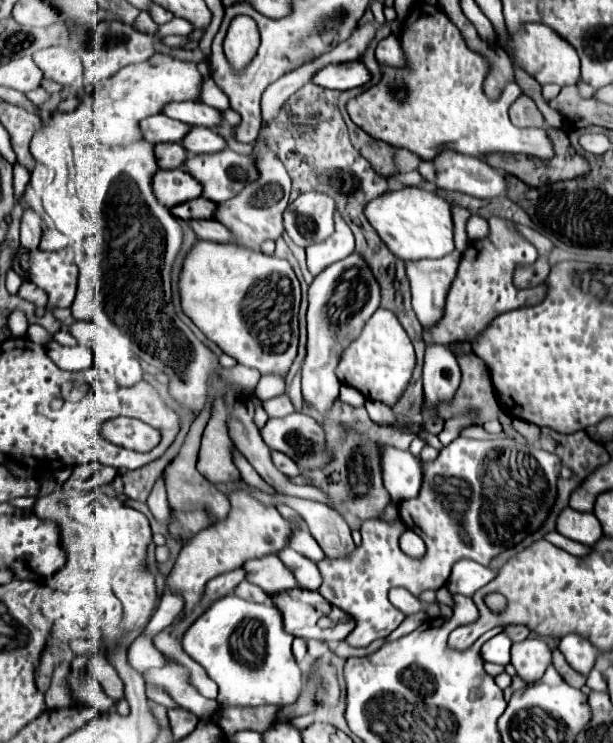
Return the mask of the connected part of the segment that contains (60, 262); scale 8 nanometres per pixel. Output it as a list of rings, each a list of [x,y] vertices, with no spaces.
[[[33,251],[31,253],[31,281],[47,291],[49,307],[69,307],[77,291],[77,265],[73,261],[73,251]]]

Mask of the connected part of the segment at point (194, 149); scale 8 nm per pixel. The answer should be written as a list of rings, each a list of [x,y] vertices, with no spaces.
[[[193,127],[187,137],[185,137],[185,143],[183,147],[193,153],[193,155],[209,155],[209,153],[219,153],[227,147],[225,139],[215,133],[213,129],[207,129],[207,127]]]

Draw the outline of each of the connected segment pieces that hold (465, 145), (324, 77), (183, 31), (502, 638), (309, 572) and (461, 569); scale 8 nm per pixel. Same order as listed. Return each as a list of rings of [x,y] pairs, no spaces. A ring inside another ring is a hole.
[[[425,1],[413,5],[403,25],[401,45],[409,67],[383,67],[383,81],[347,103],[349,117],[365,133],[393,147],[407,149],[423,161],[433,161],[445,149],[479,159],[485,159],[489,153],[525,153],[537,159],[553,157],[553,145],[545,127],[525,129],[509,121],[507,109],[513,103],[513,91],[521,91],[517,83],[507,83],[499,99],[485,95],[483,81],[491,71],[489,59],[467,47],[461,31],[437,5]],[[393,85],[407,87],[403,101],[391,95],[389,89]]]
[[[361,61],[329,65],[313,77],[313,83],[327,87],[327,89],[337,89],[337,91],[363,87],[369,81],[371,81],[371,73]]]
[[[174,17],[166,24],[160,25],[156,32],[156,39],[162,39],[168,35],[189,35],[193,33],[193,25],[183,18]]]
[[[499,633],[481,647],[481,657],[483,661],[489,661],[489,663],[507,665],[511,661],[509,651],[511,651],[511,639],[505,633]]]
[[[289,547],[279,551],[277,555],[291,569],[291,573],[297,577],[301,587],[311,589],[311,591],[319,591],[319,587],[321,587],[321,573],[319,573],[317,565],[311,559],[303,557],[301,553],[297,553],[297,551],[289,549]]]
[[[463,559],[453,567],[451,577],[447,581],[447,589],[451,591],[451,595],[473,597],[473,593],[477,593],[491,579],[495,579],[495,573],[489,567],[483,567],[483,565],[477,565],[475,561]]]

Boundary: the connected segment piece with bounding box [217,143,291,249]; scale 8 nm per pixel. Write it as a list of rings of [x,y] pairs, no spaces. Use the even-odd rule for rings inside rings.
[[[255,143],[253,155],[257,157],[257,169],[259,169],[261,177],[255,183],[249,183],[237,197],[233,197],[233,201],[223,201],[221,205],[217,205],[217,221],[227,225],[229,229],[233,229],[233,233],[237,233],[237,239],[241,241],[241,245],[249,247],[249,249],[257,249],[267,239],[281,237],[281,233],[285,231],[283,229],[283,211],[287,207],[289,191],[291,191],[291,179],[289,179],[285,167],[281,165],[281,161],[277,161],[273,157],[273,153],[265,151],[263,143]]]

